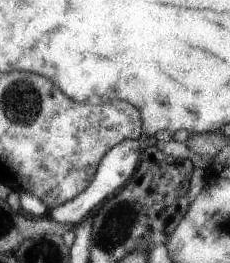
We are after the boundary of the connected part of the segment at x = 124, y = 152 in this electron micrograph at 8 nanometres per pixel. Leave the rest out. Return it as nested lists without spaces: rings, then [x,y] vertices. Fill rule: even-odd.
[[[128,139],[127,141],[121,141],[120,144],[115,144],[111,149],[108,149],[107,155],[100,160],[95,177],[88,187],[79,195],[76,195],[73,202],[65,202],[47,210],[47,216],[54,222],[74,227],[87,215],[90,215],[94,208],[100,205],[104,199],[109,198],[118,188],[122,187],[130,174],[135,171],[139,158],[139,143],[137,140]]]

